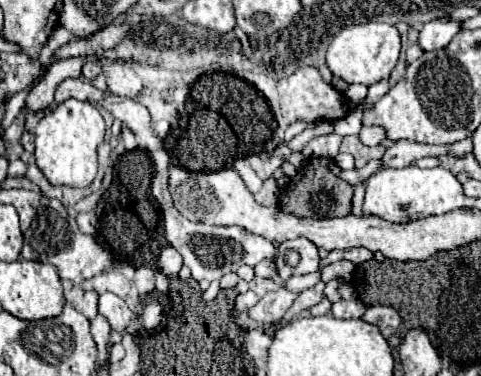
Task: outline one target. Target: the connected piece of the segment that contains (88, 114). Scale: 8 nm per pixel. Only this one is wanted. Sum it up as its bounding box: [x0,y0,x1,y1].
[34,99,104,189]

